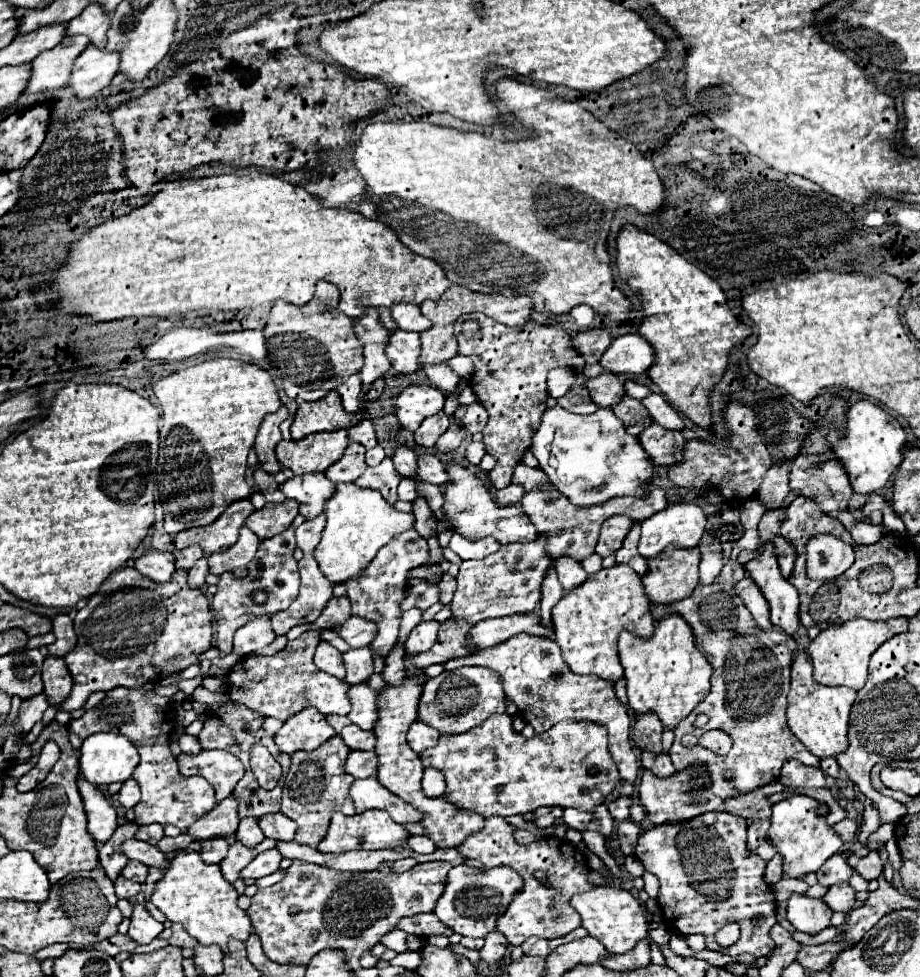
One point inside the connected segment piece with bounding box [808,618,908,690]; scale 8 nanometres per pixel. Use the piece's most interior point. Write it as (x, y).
(840, 654)

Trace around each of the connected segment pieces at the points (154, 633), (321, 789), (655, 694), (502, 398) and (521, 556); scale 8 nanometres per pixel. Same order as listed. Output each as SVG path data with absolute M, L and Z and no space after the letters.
M122 568L116 574L112 574L96 594L88 598L88 604L78 610L74 618L74 630L78 636L76 648L64 656L66 666L74 678L74 686L70 696L58 704L58 706L48 706L44 712L42 722L48 724L54 720L56 712L72 712L78 710L86 704L88 696L98 690L112 690L116 686L124 688L142 688L146 684L156 684L190 664L198 662L198 656L206 652L212 646L212 612L210 604L200 588L190 588L186 582L186 570L176 570L172 578L164 584L152 582L144 578L138 570L134 568Z
M340 736L330 738L320 748L312 752L296 752L292 756L292 766L284 780L284 794L282 794L282 812L298 824L296 842L306 844L310 848L318 848L320 840L326 836L330 818L336 810L344 814L354 814L354 802L348 794L354 776L344 772L344 764L350 750Z
M676 612L654 622L654 634L650 638L636 636L628 630L618 638L620 664L624 666L624 678L628 684L628 704L634 712L656 712L666 728L674 728L692 708L702 702L710 690L712 666L698 650L694 632Z
M470 314L468 318L480 320L482 330L470 340L458 334L458 354L468 356L474 362L474 374L468 384L480 404L488 410L488 424L482 434L486 450L496 456L496 466L488 476L496 488L504 488L512 480L512 466L522 460L536 428L540 426L540 416L546 410L548 372L558 366L574 366L576 372L582 372L584 360L572 350L568 332L560 328L536 322L510 328L484 314Z
M538 534L532 542L500 546L498 552L484 560L464 560L456 576L458 588L450 602L450 620L476 624L496 616L532 614L542 598L542 582L552 564L552 558L546 554L546 544L548 534Z

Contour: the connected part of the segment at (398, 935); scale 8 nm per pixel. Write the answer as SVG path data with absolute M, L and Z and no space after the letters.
M392 930L392 934L386 934L380 942L386 946L386 948L392 948L396 952L404 952L406 946L408 946L408 934L404 930Z

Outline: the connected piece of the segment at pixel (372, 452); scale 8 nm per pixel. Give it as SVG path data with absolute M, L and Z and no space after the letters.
M374 446L374 448L370 448L370 450L366 450L366 464L368 466L376 466L376 464L380 464L382 460L384 460L384 448L382 446Z

